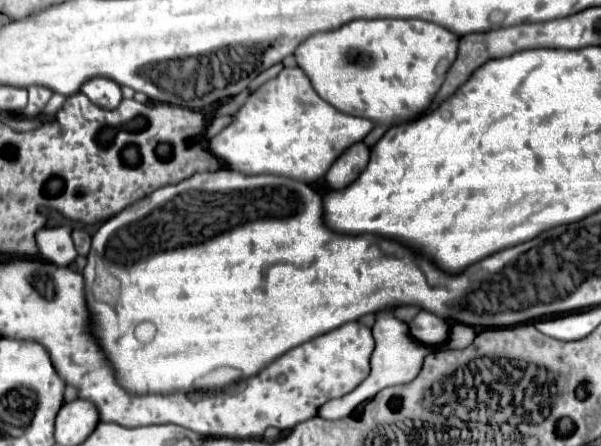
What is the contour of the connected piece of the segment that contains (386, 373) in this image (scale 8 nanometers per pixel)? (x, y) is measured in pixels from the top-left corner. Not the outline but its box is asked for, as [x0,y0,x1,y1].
[318,307,430,419]

